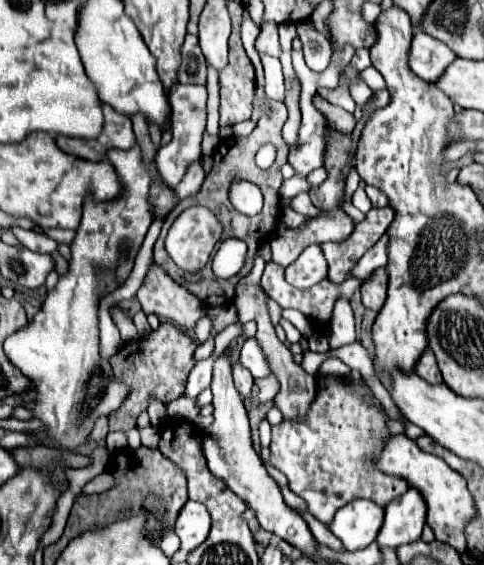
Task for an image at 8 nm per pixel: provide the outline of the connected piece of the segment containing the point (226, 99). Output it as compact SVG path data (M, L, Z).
M239 33L229 37L229 65L219 75L221 85L221 119L219 127L229 127L251 117L251 101L255 93L255 69L247 57Z

